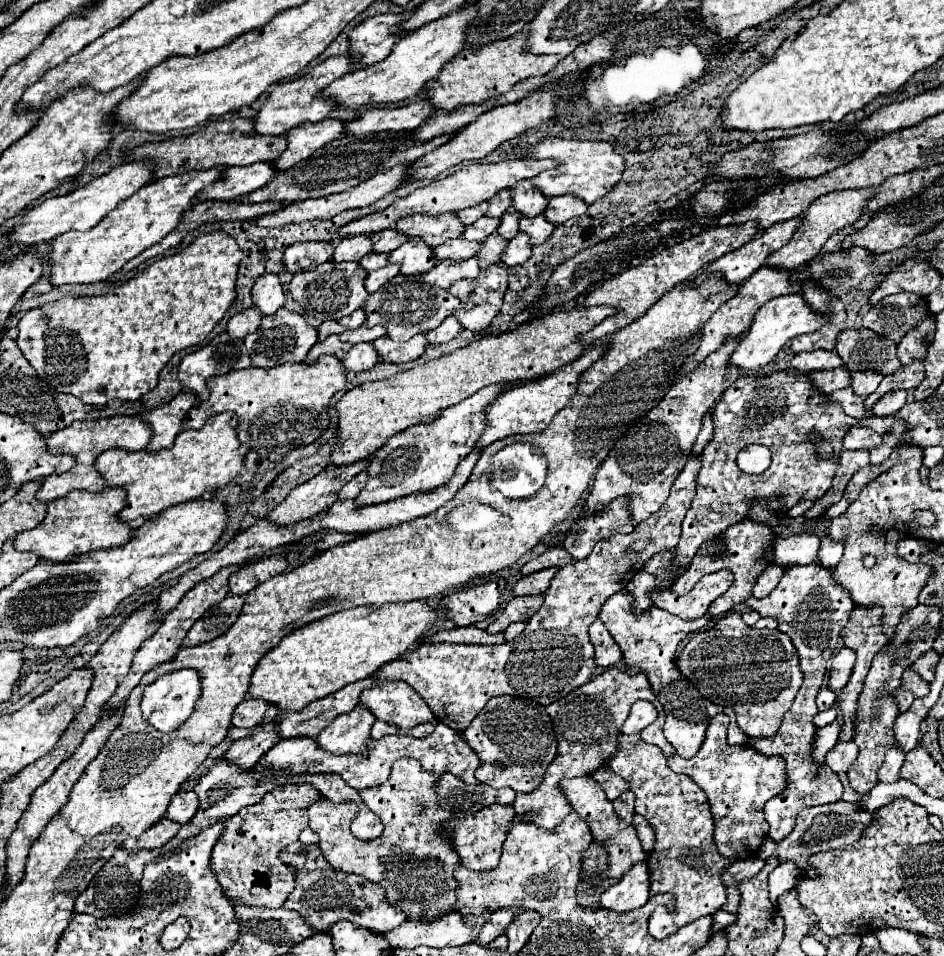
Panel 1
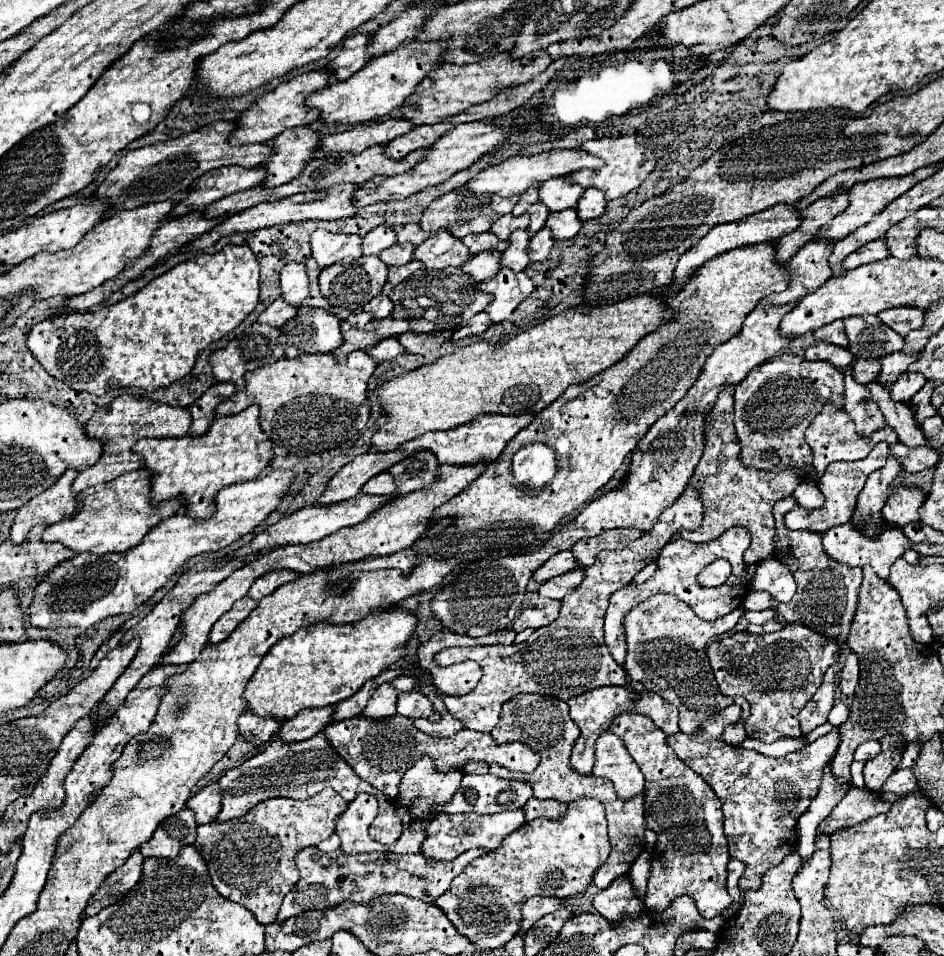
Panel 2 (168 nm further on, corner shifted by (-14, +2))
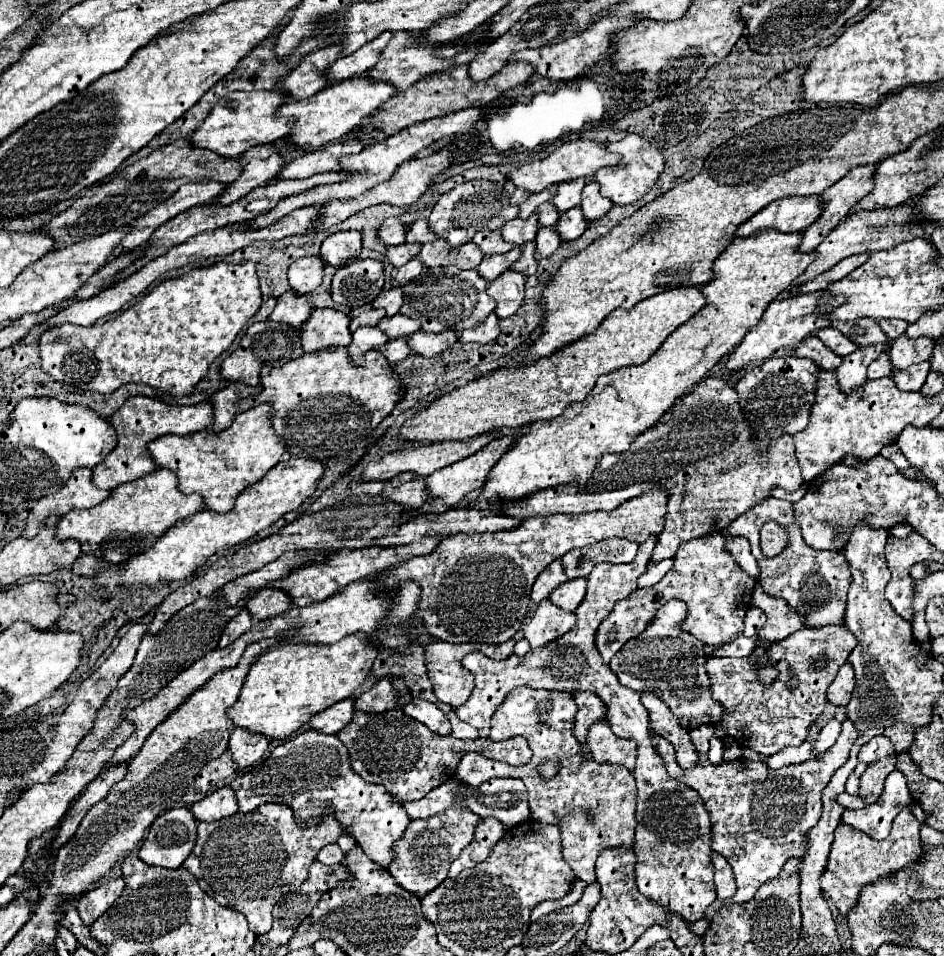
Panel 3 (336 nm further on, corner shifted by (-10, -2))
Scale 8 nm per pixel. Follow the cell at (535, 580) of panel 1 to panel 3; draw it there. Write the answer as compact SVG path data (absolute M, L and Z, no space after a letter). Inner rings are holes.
M574 579L554 589L550 595L550 601L564 611L576 611L584 595L586 595L586 579Z

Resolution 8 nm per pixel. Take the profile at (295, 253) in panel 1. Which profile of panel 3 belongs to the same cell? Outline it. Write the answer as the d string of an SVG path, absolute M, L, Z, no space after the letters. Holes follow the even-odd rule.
M340 231L324 239L320 257L326 265L344 265L358 259L362 249L362 237L356 231Z

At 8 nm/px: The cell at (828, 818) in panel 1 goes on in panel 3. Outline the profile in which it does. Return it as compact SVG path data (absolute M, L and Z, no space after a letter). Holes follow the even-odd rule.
M895 769L886 778L880 803L868 805L858 811L844 811L842 821L850 823L854 829L866 833L868 837L880 841L888 837L894 817L910 803L912 797L906 787L906 777Z

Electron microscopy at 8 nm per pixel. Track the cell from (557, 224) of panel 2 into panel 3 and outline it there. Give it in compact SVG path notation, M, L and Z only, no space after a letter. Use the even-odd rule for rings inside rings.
M574 207L566 213L560 215L560 221L556 225L558 229L558 235L564 239L564 241L570 241L570 239L578 239L588 227L588 221L584 219L582 215L582 209L580 207Z

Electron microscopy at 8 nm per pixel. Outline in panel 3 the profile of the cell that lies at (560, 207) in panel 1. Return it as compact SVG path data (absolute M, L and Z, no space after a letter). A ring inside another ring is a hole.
M590 181L584 191L582 191L582 211L584 211L584 217L588 221L596 221L600 219L602 215L606 215L610 211L614 203L606 197L600 195L600 185L596 181Z

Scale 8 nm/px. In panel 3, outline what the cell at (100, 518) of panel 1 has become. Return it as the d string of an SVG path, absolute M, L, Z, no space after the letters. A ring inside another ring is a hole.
M156 469L154 473L142 477L134 483L120 485L118 489L112 491L112 497L106 499L104 503L100 503L98 507L66 513L66 517L62 517L58 523L58 537L80 541L86 555L96 555L108 563L122 563L122 561L126 561L126 557L134 557L134 553L142 553L142 549L146 549L146 545L154 545L154 539L158 539L162 533L166 533L166 529L170 529L170 525L202 511L204 507L206 505L202 501L202 495L186 495L186 493L178 491L176 475L170 469Z

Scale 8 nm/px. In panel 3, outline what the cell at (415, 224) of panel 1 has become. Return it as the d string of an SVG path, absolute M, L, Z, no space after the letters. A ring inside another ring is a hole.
M472 179L456 185L452 191L440 197L440 201L434 205L434 211L428 217L428 225L438 237L446 239L450 245L462 245L472 241L474 233L478 231L502 229L510 219L518 217L518 211L518 205L510 205L510 193L504 189L502 183Z

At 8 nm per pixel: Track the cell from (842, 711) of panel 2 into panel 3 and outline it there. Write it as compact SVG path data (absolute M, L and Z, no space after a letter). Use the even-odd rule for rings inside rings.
M832 719L826 723L826 727L820 731L818 739L814 741L814 753L816 757L820 757L822 753L826 753L826 749L830 749L830 745L834 745L834 741L838 739L840 733L840 721Z

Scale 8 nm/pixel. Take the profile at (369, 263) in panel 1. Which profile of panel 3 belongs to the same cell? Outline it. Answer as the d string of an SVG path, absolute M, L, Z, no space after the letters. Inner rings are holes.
M402 243L402 245L396 245L396 247L388 247L386 251L386 259L394 265L394 267L400 267L404 263L408 263L410 259L416 257L416 253L420 251L420 243Z

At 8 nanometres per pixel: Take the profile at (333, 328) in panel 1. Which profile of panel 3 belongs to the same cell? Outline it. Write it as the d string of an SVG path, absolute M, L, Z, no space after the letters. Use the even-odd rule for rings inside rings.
M370 309L370 311L362 313L362 315L358 315L356 319L352 319L350 329L352 329L352 331L356 331L356 329L358 329L358 327L362 327L362 325L376 325L384 315L386 315L386 311L384 311L384 309Z

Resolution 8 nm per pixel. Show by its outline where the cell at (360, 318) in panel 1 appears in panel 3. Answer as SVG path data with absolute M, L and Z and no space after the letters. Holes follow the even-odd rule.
M400 289L382 291L374 299L374 307L376 309L386 309L386 315L396 315L398 309L400 309L400 305L402 305L402 291Z

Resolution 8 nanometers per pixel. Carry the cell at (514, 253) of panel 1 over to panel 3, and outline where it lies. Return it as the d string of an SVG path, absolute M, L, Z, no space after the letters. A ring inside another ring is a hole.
M540 227L538 229L538 235L536 235L536 251L534 251L534 257L540 261L544 257L550 257L558 245L562 243L560 235L556 233L554 227Z

